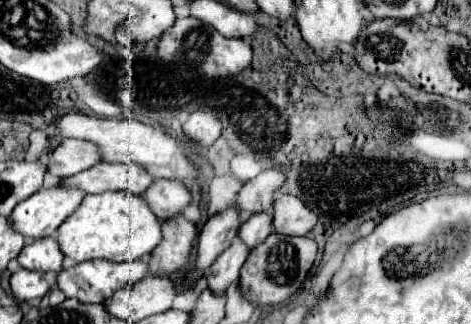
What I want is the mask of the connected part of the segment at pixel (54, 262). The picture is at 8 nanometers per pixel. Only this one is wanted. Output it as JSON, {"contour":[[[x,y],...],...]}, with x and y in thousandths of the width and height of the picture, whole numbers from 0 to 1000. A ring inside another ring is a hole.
{"contour":[[[115,731],[76,738],[59,750],[38,787],[38,812],[51,830],[89,836],[89,843],[102,843],[102,836],[123,843],[132,830],[132,799],[136,799],[136,781],[127,775]]]}

